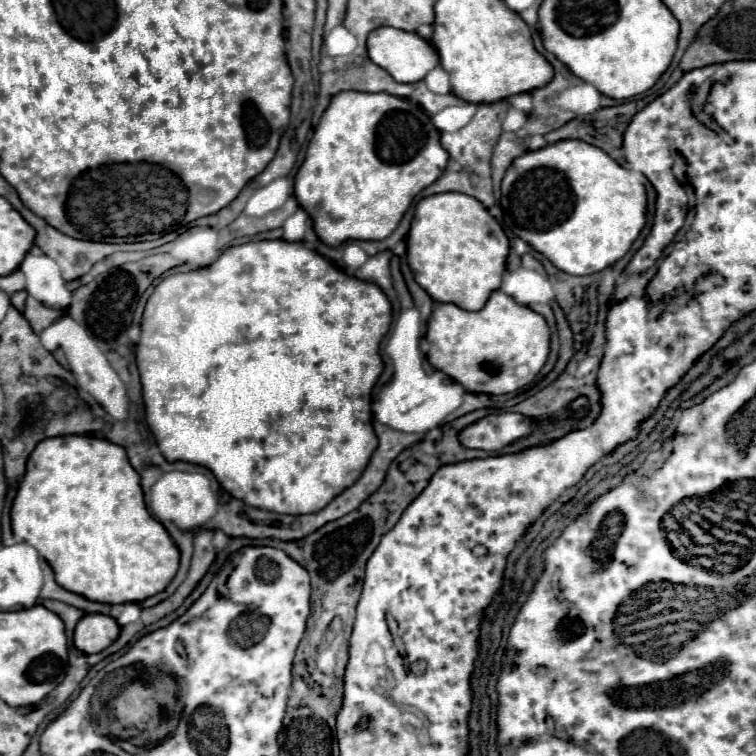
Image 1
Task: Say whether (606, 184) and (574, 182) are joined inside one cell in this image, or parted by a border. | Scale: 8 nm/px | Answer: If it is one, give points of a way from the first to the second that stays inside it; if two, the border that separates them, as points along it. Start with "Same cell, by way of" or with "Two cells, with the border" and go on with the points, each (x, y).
Same cell, by way of (583, 191)

